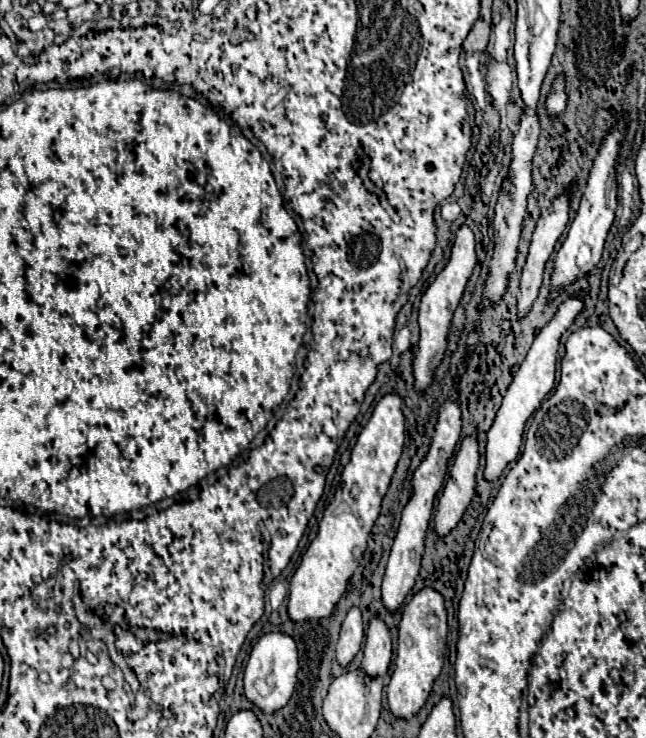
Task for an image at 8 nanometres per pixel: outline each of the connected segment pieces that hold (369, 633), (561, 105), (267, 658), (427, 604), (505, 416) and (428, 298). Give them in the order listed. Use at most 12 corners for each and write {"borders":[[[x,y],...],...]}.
{"borders":[[[375,615],[365,631],[363,671],[385,675],[391,661],[391,633]],[[565,79],[553,81],[547,97],[549,115],[557,117],[565,111],[567,93]],[[265,633],[245,665],[245,695],[265,713],[287,705],[297,647]],[[443,595],[403,609],[387,685],[395,717],[413,717],[443,667]],[[563,301],[535,337],[487,431],[483,479],[521,449],[525,421],[555,385],[561,335],[583,309]],[[455,231],[443,271],[419,303],[413,363],[425,391],[441,363],[449,323],[475,267],[475,239]]]}

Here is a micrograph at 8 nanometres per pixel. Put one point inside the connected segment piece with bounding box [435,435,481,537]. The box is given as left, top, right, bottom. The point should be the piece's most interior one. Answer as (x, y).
(457, 494)

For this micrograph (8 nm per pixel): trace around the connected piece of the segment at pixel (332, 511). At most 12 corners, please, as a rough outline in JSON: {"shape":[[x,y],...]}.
{"shape":[[383,395],[291,577],[293,621],[329,617],[405,441]]}

